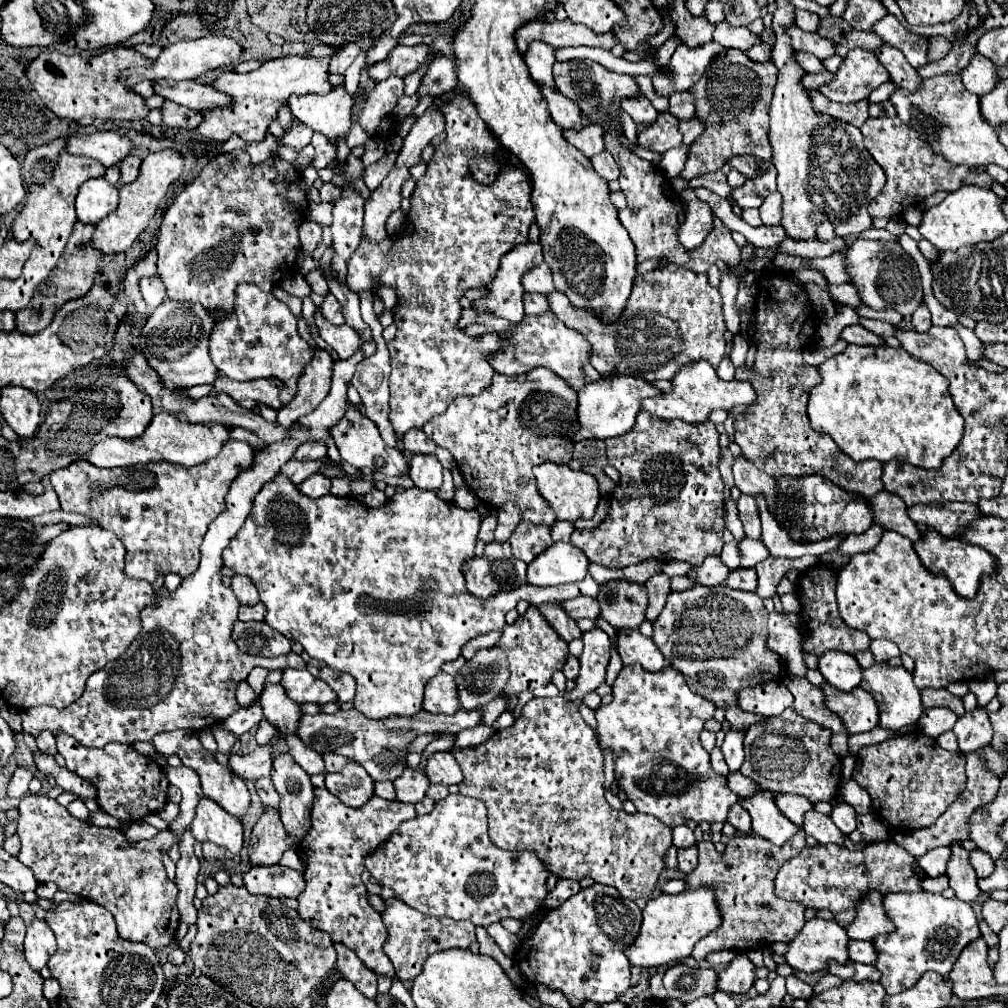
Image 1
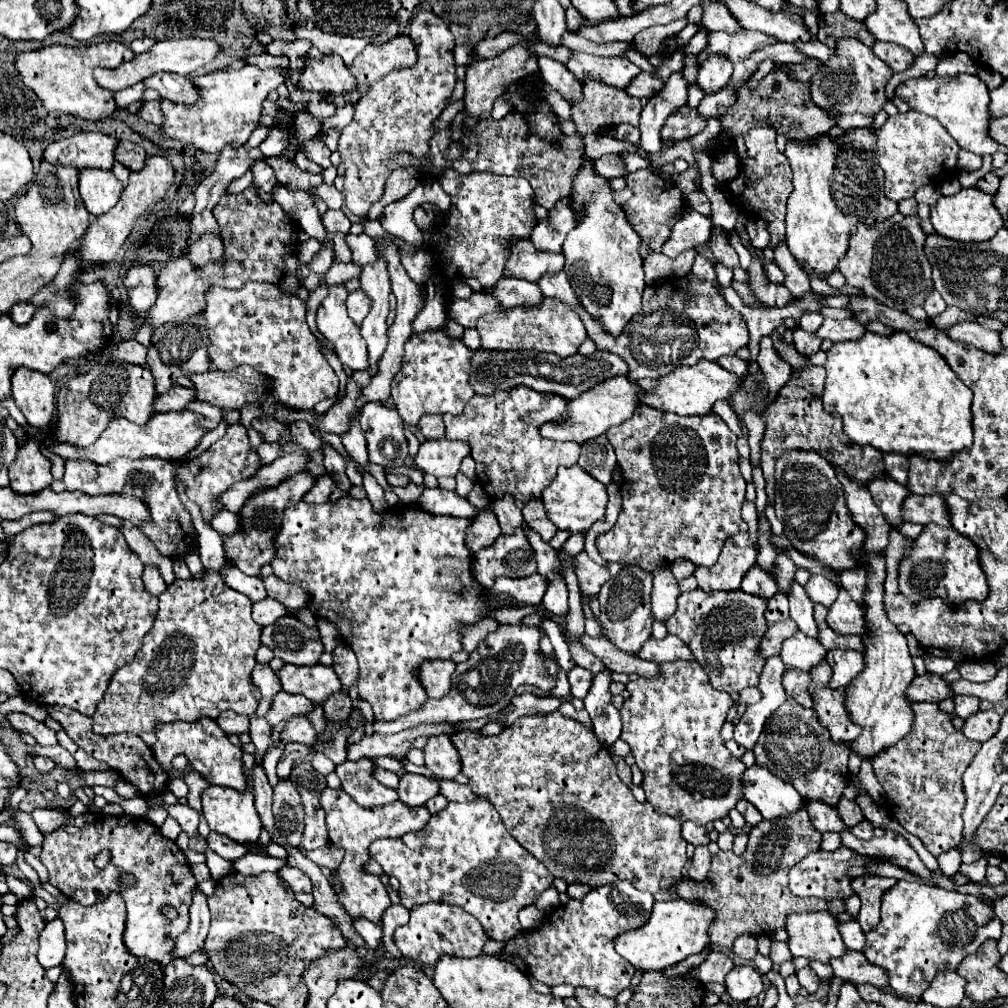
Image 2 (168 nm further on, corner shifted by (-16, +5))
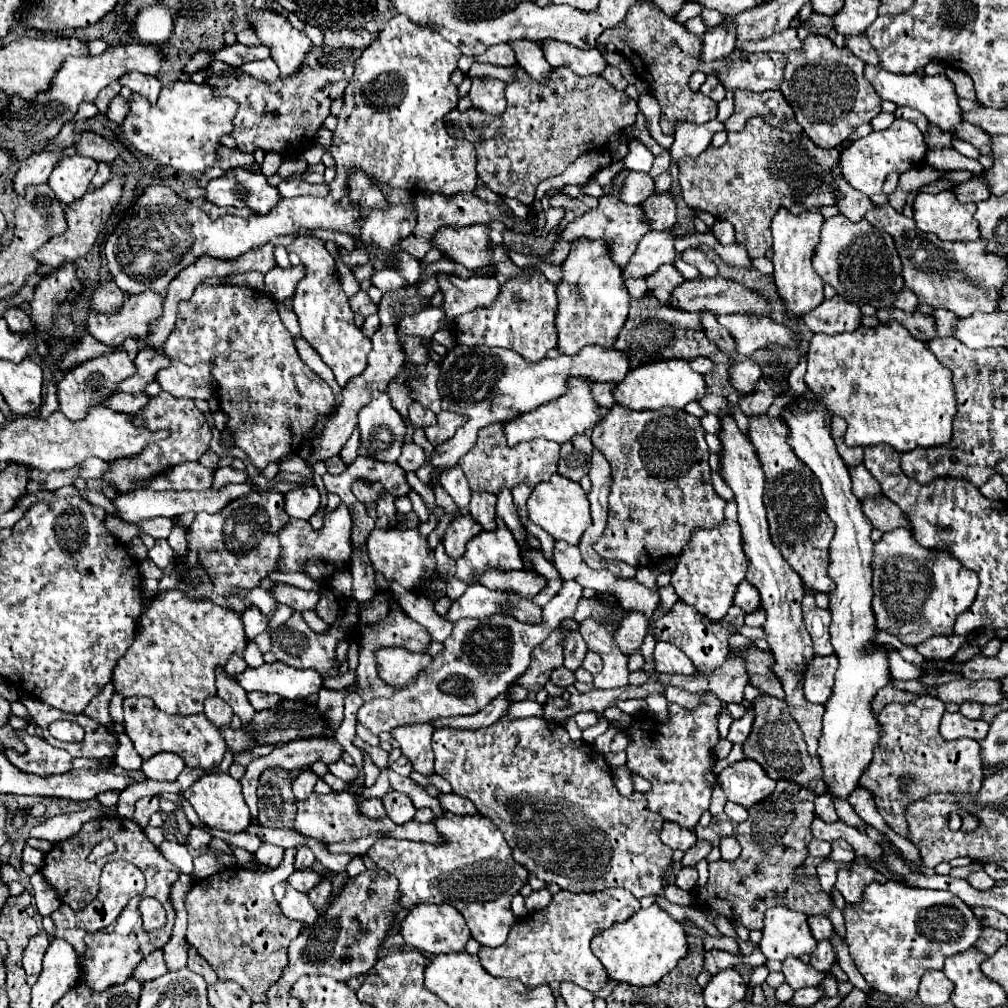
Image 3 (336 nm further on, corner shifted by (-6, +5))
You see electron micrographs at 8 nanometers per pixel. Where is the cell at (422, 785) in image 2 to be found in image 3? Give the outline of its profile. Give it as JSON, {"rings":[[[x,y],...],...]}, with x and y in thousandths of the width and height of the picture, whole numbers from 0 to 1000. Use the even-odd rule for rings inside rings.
{"rings":[[[387,784],[379,790],[379,796],[381,796],[381,802],[383,802],[383,808],[393,815],[393,817],[401,817],[403,813],[409,813],[411,812],[411,798],[409,798],[409,792],[405,792],[405,788],[399,788],[399,786],[393,786],[393,784]]]}

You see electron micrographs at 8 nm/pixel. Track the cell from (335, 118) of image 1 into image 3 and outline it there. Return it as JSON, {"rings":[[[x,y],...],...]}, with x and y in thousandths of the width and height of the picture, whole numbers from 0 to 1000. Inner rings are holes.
{"rings":[[[246,8],[246,16],[258,42],[268,48],[268,56],[276,63],[278,73],[292,75],[292,71],[298,71],[304,62],[304,52],[312,48],[310,40],[294,30],[280,14]]]}

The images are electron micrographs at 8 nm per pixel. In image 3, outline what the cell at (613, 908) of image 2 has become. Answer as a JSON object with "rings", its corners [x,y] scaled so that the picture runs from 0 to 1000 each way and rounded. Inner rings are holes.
{"rings":[[[601,881],[597,885],[583,887],[556,883],[552,889],[548,889],[548,895],[540,903],[528,905],[520,913],[512,915],[502,937],[494,940],[478,938],[474,950],[488,968],[516,972],[524,980],[563,972],[591,986],[605,974],[605,970],[601,968],[597,954],[587,946],[585,933],[605,921],[609,915],[623,913],[633,901],[635,895],[619,881]]]}

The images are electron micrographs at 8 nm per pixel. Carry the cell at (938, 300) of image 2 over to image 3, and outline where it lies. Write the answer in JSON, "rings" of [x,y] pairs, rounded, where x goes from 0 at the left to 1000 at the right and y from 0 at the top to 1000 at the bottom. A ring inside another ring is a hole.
{"rings":[[[897,286],[895,292],[891,292],[887,304],[893,306],[893,308],[897,308],[897,310],[909,310],[909,306],[913,304],[913,298],[911,298],[911,294],[907,294],[907,290],[903,290],[901,286]]]}

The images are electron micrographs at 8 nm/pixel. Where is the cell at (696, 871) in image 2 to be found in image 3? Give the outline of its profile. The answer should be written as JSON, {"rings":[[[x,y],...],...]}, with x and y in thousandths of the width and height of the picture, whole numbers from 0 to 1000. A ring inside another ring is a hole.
{"rings":[[[679,859],[673,869],[671,869],[671,877],[677,881],[677,883],[687,883],[690,879],[690,873],[692,873],[692,865],[688,859]]]}

